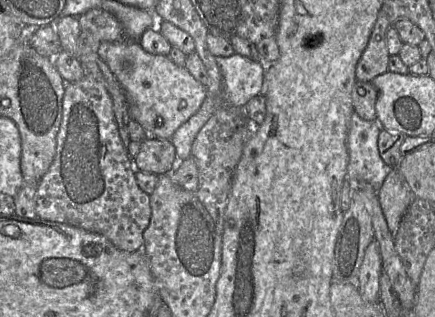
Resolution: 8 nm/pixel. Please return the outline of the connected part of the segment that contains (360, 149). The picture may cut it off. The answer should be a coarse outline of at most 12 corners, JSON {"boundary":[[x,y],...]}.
{"boundary":[[353,112],[348,181],[379,190],[393,170],[378,150],[382,129]]}

